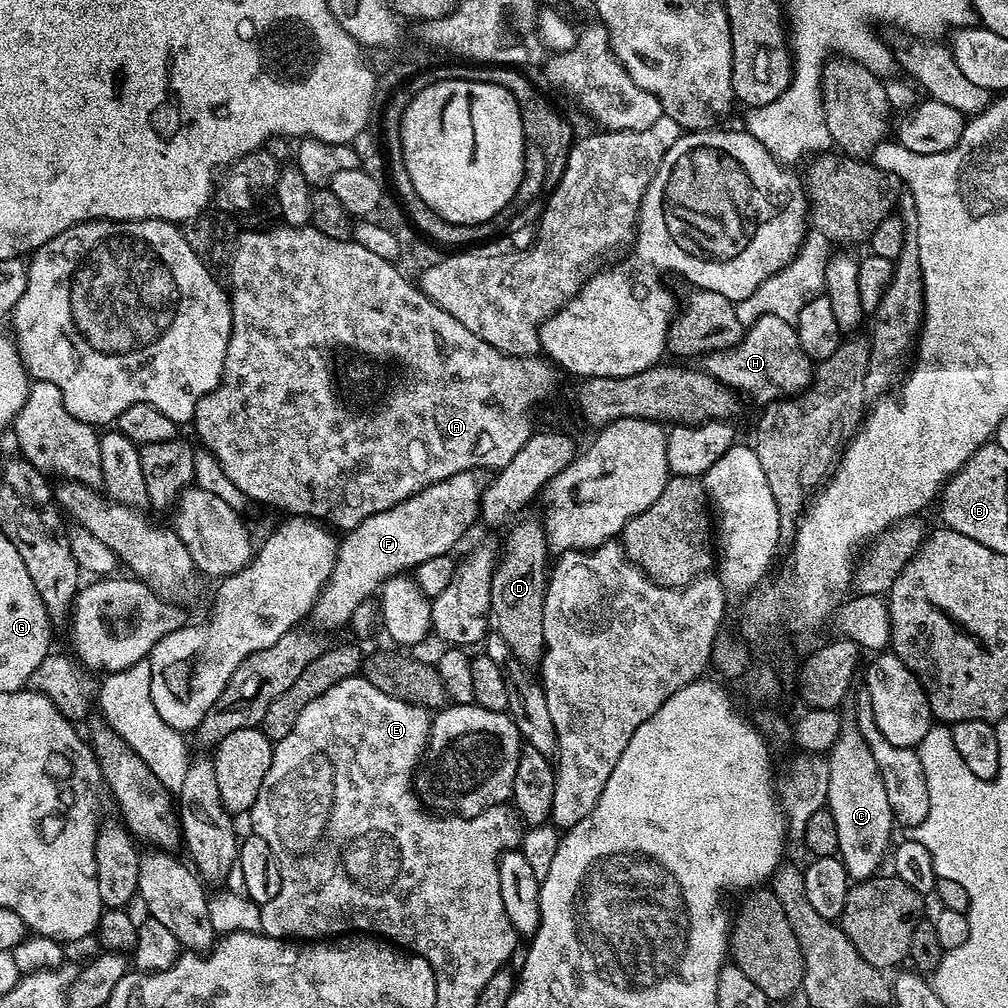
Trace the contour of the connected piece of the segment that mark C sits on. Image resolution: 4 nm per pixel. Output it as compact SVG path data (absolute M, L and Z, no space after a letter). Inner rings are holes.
M855 722L842 724L837 740L826 757L829 764L826 807L834 818L834 826L838 826L839 858L853 881L868 880L881 871L880 863L883 860L885 863L886 853L893 843L894 817L878 762L874 762L872 748Z

